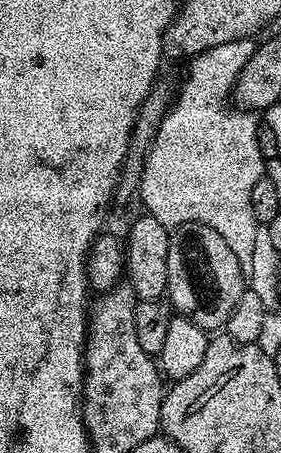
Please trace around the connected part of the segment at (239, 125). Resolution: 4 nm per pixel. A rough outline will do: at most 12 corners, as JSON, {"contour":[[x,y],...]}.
{"contour":[[254,38],[205,49],[142,156],[142,210],[209,225],[245,273],[260,120]]}

